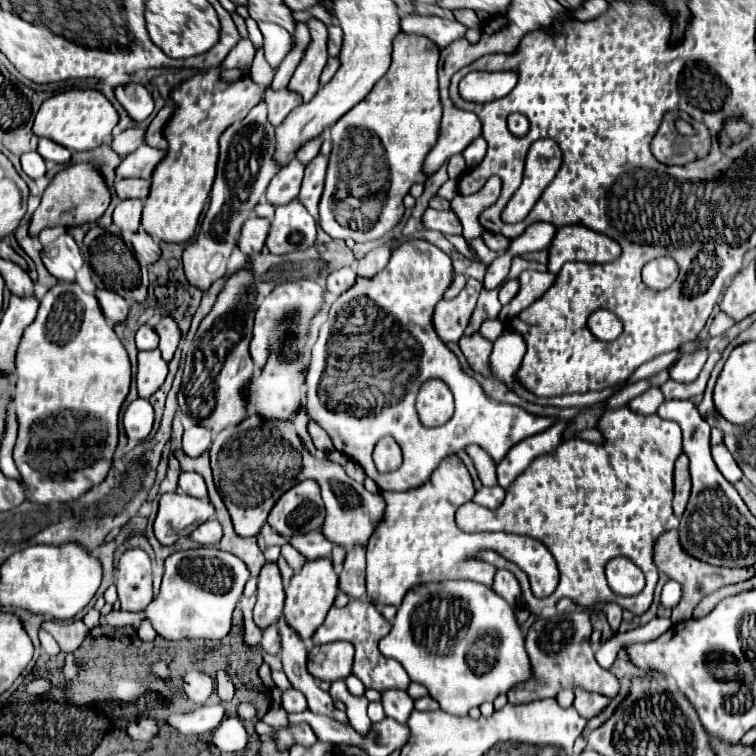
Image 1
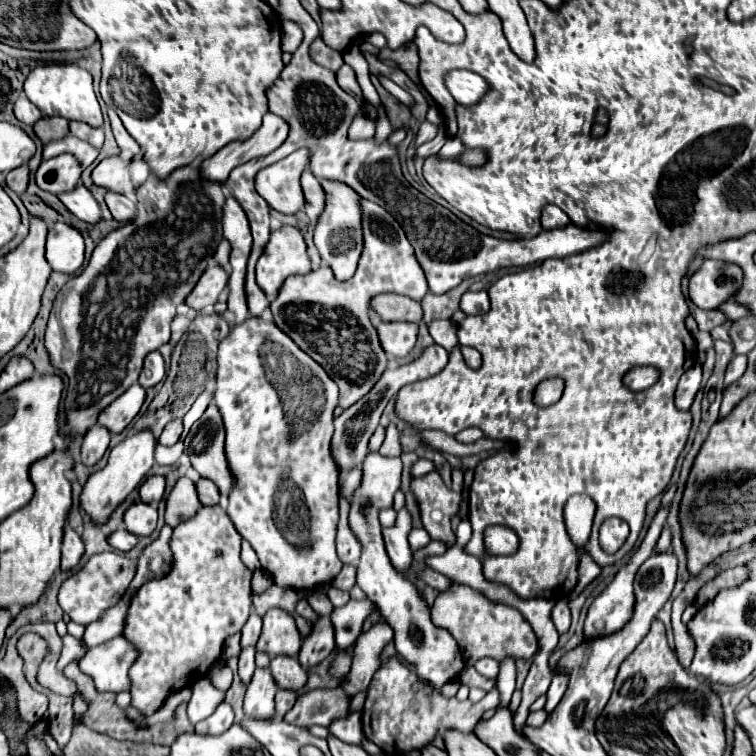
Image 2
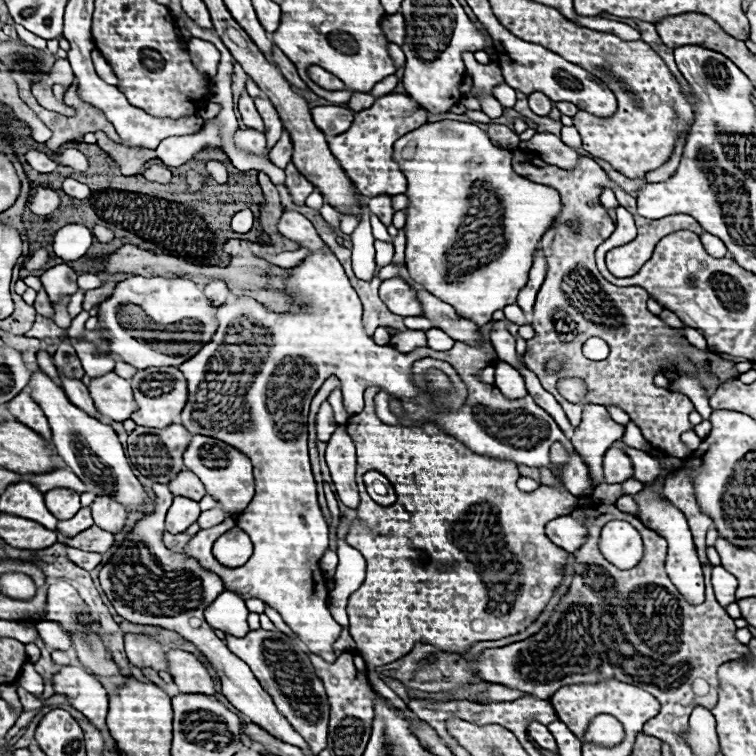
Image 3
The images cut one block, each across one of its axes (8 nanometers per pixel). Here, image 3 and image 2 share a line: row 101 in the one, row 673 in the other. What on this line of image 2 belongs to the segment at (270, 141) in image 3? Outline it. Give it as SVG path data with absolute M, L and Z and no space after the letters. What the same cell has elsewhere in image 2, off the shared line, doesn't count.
M256 670L244 696L244 716L248 718L274 718L274 694L278 686L270 670Z

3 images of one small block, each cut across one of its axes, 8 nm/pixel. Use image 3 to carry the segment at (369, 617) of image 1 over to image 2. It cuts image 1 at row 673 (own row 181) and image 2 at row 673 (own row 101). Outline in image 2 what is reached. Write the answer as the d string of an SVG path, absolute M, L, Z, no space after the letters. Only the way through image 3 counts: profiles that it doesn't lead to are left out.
M390 658L380 670L374 674L372 684L368 686L366 704L362 710L362 726L364 736L380 746L384 754L404 754L410 750L422 750L420 738L424 746L428 746L438 734L446 730L474 732L476 722L482 718L486 710L494 710L498 706L498 690L490 690L480 702L460 702L456 698L446 698L432 684L420 680L412 670L408 670L398 658Z

